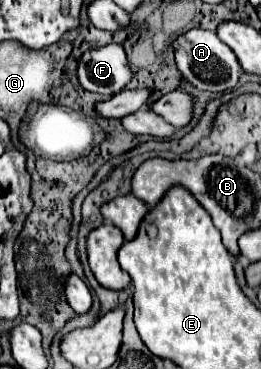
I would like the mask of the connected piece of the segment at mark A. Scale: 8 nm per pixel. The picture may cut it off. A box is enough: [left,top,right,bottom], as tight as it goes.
[173,29,239,93]

